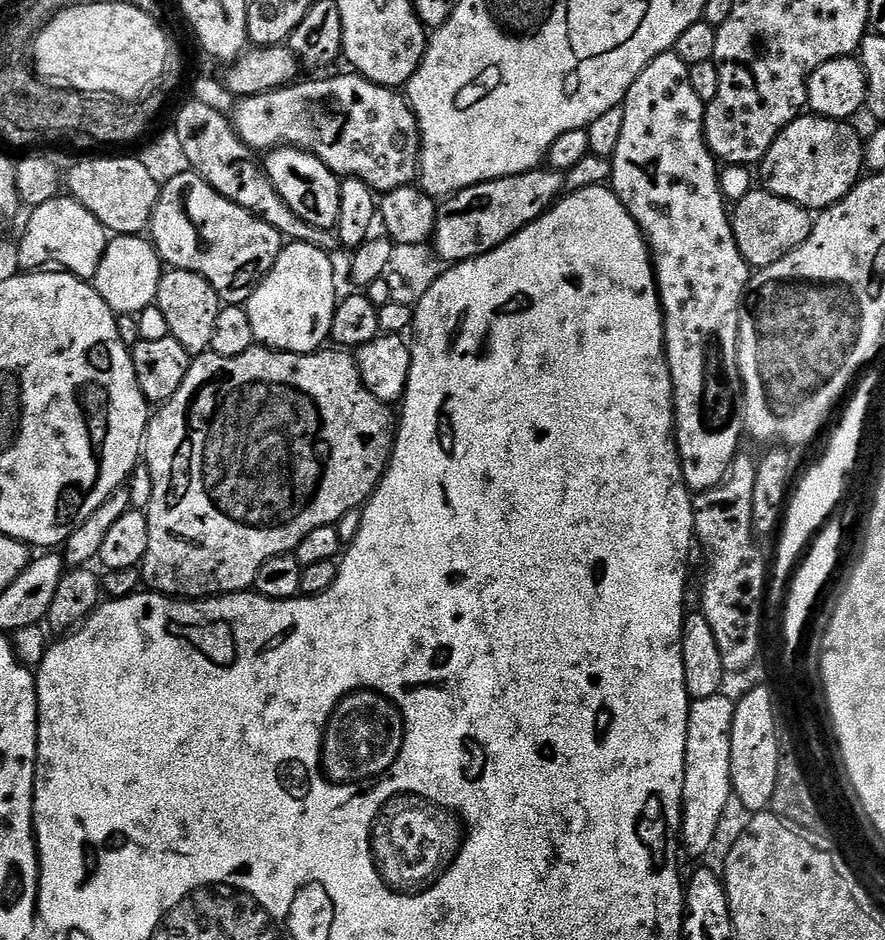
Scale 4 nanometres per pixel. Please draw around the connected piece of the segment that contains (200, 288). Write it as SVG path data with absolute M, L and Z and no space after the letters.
M172 268L165 271L160 277L158 294L155 307L160 308L160 316L164 319L167 335L183 346L189 357L195 358L204 355L212 346L214 338L214 321L222 307L220 295L202 278L193 272L187 272L181 268Z

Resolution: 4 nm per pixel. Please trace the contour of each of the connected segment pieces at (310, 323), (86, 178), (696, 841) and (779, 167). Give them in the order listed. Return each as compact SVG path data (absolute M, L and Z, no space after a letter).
M288 242L281 247L274 266L265 274L259 286L254 290L252 297L248 299L246 305L248 317L250 318L250 326L254 326L254 334L256 335L257 341L259 341L263 347L275 348L277 352L318 352L325 347L324 339L327 341L329 337L331 337L331 324L334 322L335 310L338 303L338 295L336 296L336 272L332 269L332 260L328 256L331 255L329 255L325 249L316 248L313 244Z
M98 158L78 163L66 174L66 186L73 199L86 206L104 228L113 235L139 235L151 223L157 198L160 196L160 184L150 175L147 163L143 159Z
M727 694L692 700L688 706L688 733L686 734L686 762L684 763L684 802L679 835L683 851L701 858L712 848L720 819L733 799L730 774L730 734L734 726L733 697Z
M801 114L792 121L791 124L786 125L783 130L778 134L778 138L770 146L770 150L764 156L764 159L760 161L758 165L758 171L760 171L760 176L758 172L758 180L762 183L763 191L772 192L778 198L786 198L790 202L799 204L801 208L805 210L823 210L831 206L831 204L836 204L842 199L848 191L861 179L862 171L860 172L860 167L863 169L866 164L866 148L862 143L860 144L860 136L858 133L852 129L853 125L851 123L845 122L843 120L827 120L824 116L817 116L815 114Z

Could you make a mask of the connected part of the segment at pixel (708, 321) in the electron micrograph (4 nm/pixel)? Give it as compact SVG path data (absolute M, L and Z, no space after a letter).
M675 51L663 52L658 58L654 58L642 70L642 74L638 74L638 78L630 86L630 90L626 94L623 102L624 117L622 118L622 135L618 137L618 146L611 154L612 161L612 179L610 187L615 192L617 198L622 202L622 206L630 214L630 218L640 228L640 233L644 236L644 242L648 246L648 254L652 258L652 271L656 274L656 288L660 291L660 308L664 311L664 353L668 359L668 369L672 375L672 407L674 409L674 431L676 434L676 451L680 453L680 465L682 466L682 474L685 482L688 483L689 489L693 493L705 492L714 486L718 486L728 476L728 471L732 465L732 461L736 459L740 448L740 436L742 440L742 408L738 401L742 396L742 389L740 387L740 367L736 361L736 347L738 346L738 330L740 329L740 304L744 300L744 292L748 289L748 278L750 275L750 265L742 258L742 254L738 250L738 242L734 238L734 230L732 229L732 222L730 219L729 209L724 209L725 193L720 187L720 178L718 175L718 164L711 152L708 150L708 143L704 141L704 113L706 105L698 98L698 94L694 94L694 89L690 87L690 74L688 73L688 64L682 62L682 58L677 56Z

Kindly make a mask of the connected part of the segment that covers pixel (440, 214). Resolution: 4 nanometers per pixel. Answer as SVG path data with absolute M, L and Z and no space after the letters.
M549 168L488 180L447 197L437 209L432 248L446 264L472 260L504 244L550 209L566 186L563 173Z

